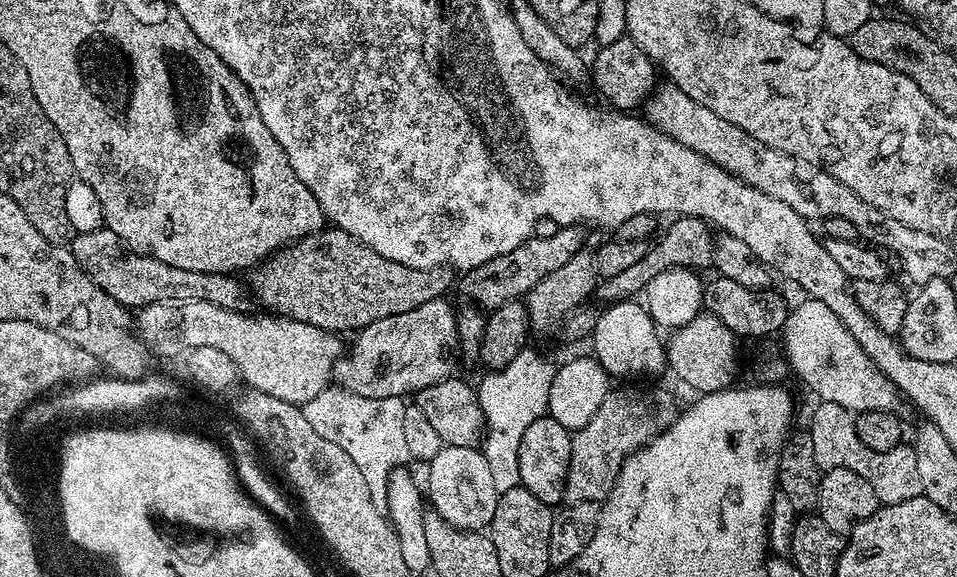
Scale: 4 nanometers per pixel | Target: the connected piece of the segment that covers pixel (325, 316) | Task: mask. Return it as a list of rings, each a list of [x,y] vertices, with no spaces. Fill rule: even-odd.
[[[335,226],[312,232],[309,236],[303,236],[300,240],[273,252],[268,259],[261,260],[257,267],[251,269],[250,276],[250,292],[255,299],[256,296],[260,299],[260,304],[264,307],[261,309],[281,318],[318,326],[323,332],[333,334],[355,334],[361,328],[370,326],[370,322],[379,322],[382,318],[390,318],[394,314],[406,314],[422,306],[422,302],[441,299],[445,295],[444,291],[454,284],[454,276],[449,269],[418,270],[402,266],[402,262],[390,262],[390,258],[382,258],[382,254],[370,250],[365,244]]]

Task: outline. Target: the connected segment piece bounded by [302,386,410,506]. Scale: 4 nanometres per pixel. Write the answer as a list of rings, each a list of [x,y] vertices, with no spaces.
[[[329,386],[318,394],[318,398],[310,398],[310,402],[302,407],[306,422],[310,422],[310,426],[326,438],[326,442],[334,442],[334,446],[342,449],[362,478],[366,478],[373,502],[377,506],[387,505],[388,475],[395,468],[407,465],[410,460],[402,427],[405,401],[399,396],[362,398],[358,394],[350,394],[345,388]]]

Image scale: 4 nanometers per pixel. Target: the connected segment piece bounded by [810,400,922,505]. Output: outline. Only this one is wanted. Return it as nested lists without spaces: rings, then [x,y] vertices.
[[[820,400],[817,405],[812,412],[810,435],[814,442],[814,458],[820,469],[845,468],[854,470],[854,474],[862,474],[862,478],[874,486],[874,494],[880,499],[881,505],[906,502],[921,495],[922,482],[918,479],[915,447],[901,446],[885,452],[870,450],[870,446],[862,446],[862,438],[858,438],[856,416],[853,413],[838,406],[838,402]]]

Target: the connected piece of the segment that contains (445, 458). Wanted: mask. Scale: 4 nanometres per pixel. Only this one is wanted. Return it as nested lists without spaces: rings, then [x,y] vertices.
[[[444,446],[434,460],[427,461],[426,468],[426,496],[431,507],[442,514],[450,526],[461,528],[464,532],[484,532],[494,518],[498,494],[494,490],[490,466],[486,463],[483,451],[479,447]]]

